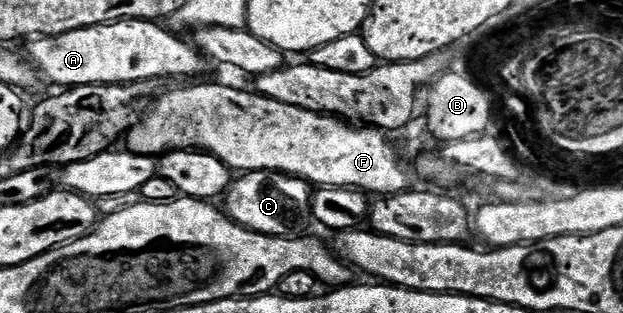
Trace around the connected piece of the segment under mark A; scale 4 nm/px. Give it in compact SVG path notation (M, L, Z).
M125 20L124 22L116 22L108 26L88 26L88 30L72 30L72 34L60 34L59 36L40 36L29 41L30 53L28 59L43 77L46 76L54 84L59 84L59 89L65 90L75 88L76 86L88 86L89 84L141 84L143 82L151 82L150 80L162 80L165 76L190 76L186 78L202 78L206 72L208 59L205 53L199 51L193 43L181 40L178 36L173 36L161 23L152 20Z

